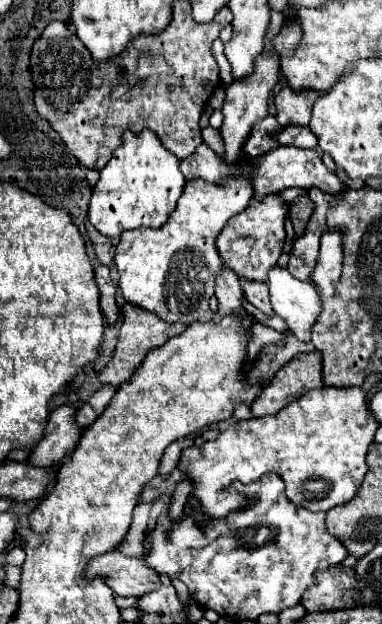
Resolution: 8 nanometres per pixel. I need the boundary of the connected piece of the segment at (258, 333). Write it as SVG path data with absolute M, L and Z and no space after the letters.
M252 318L252 322L254 322L254 324L250 324L248 358L246 358L246 362L244 362L246 368L256 360L256 354L262 350L264 344L270 344L270 342L274 342L274 344L282 344L282 336L280 336L280 332L276 332L276 330L264 326L264 324L260 324L256 318Z

